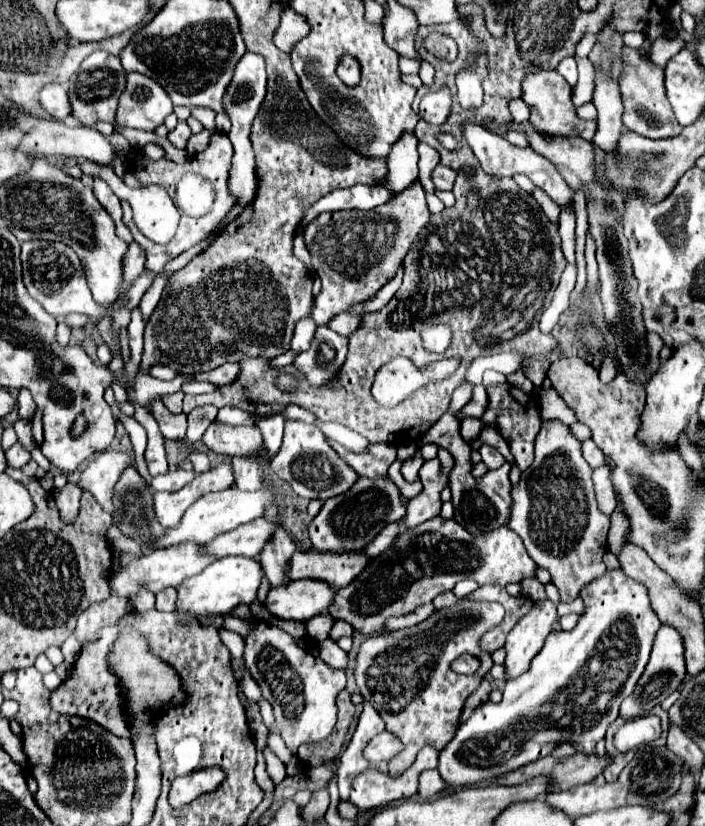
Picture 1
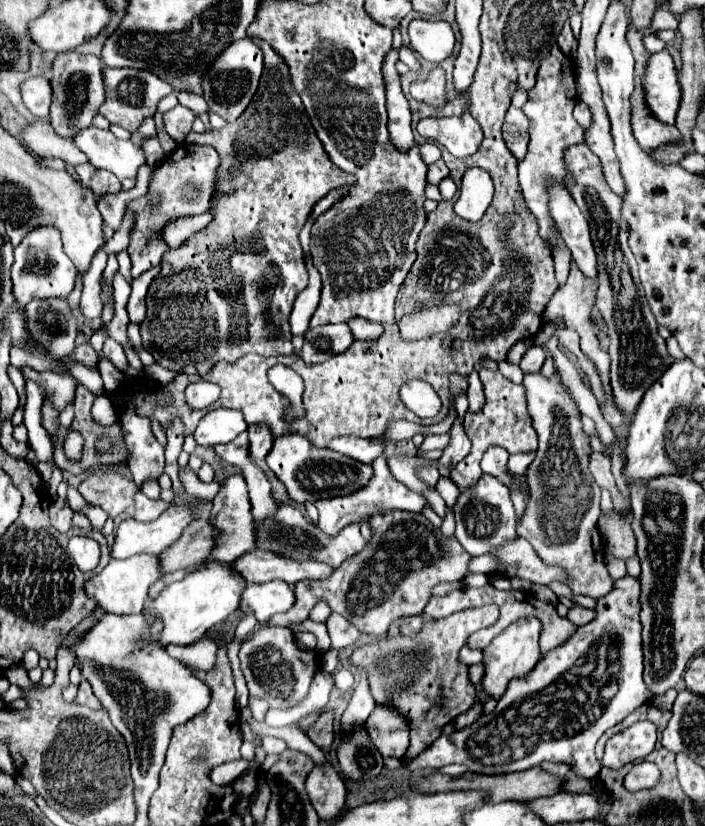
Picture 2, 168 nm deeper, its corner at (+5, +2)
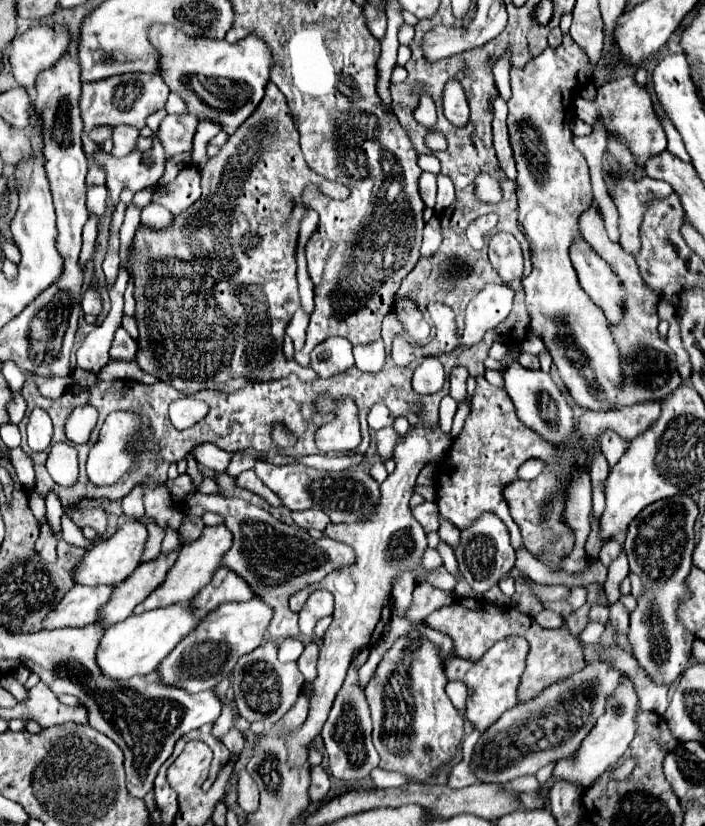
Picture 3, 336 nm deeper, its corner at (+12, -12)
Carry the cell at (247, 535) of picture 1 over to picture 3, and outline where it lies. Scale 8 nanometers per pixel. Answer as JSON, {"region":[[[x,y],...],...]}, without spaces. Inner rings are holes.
{"region":[[[179,550],[171,552],[161,552],[157,558],[143,562],[125,582],[115,586],[111,602],[103,608],[103,626],[111,626],[115,622],[125,620],[127,616],[133,614],[133,608],[141,604],[157,586],[165,582],[165,576],[169,568],[175,564]]]}

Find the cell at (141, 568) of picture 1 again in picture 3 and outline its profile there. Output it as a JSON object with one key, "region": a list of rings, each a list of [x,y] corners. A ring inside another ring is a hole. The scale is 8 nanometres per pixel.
{"region":[[[73,586],[57,604],[53,614],[43,620],[45,628],[89,626],[101,622],[103,606],[109,602],[113,586]]]}

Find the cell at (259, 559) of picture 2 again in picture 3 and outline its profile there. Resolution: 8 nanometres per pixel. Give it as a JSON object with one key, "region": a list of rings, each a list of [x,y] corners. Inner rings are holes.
{"region":[[[221,566],[215,572],[211,584],[191,600],[191,606],[195,606],[197,612],[209,612],[225,602],[243,602],[253,598],[255,592],[249,588],[249,584],[227,566]]]}

